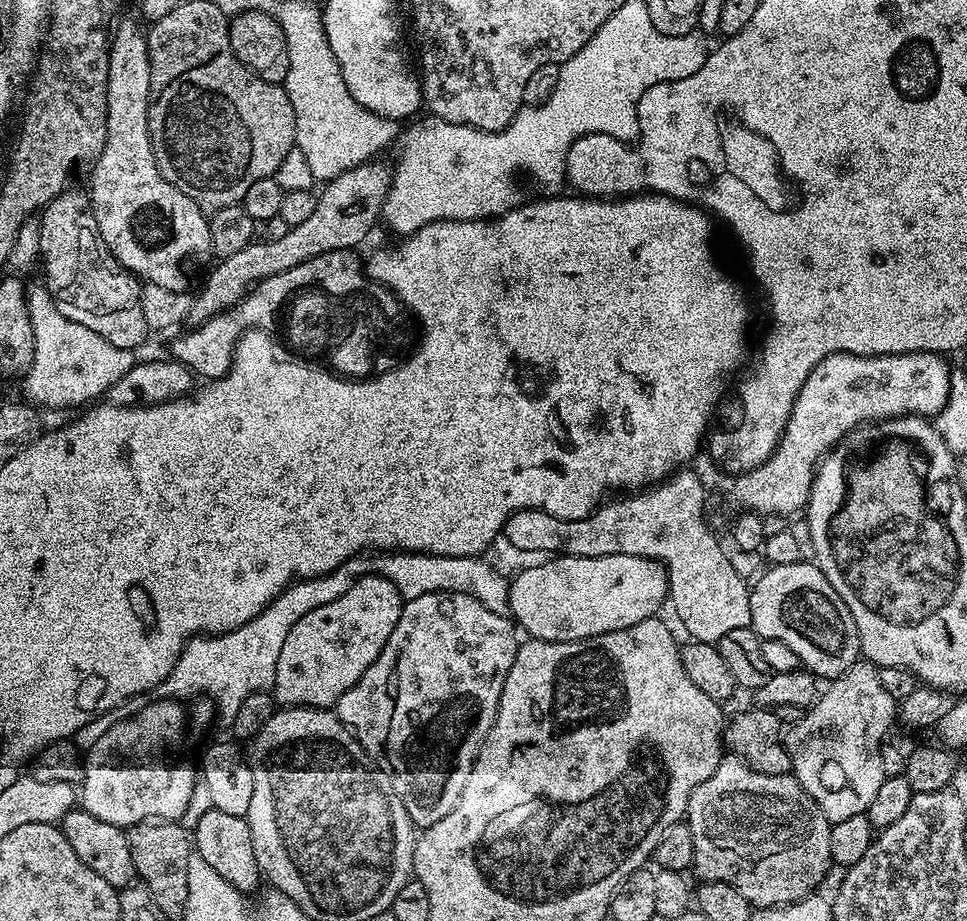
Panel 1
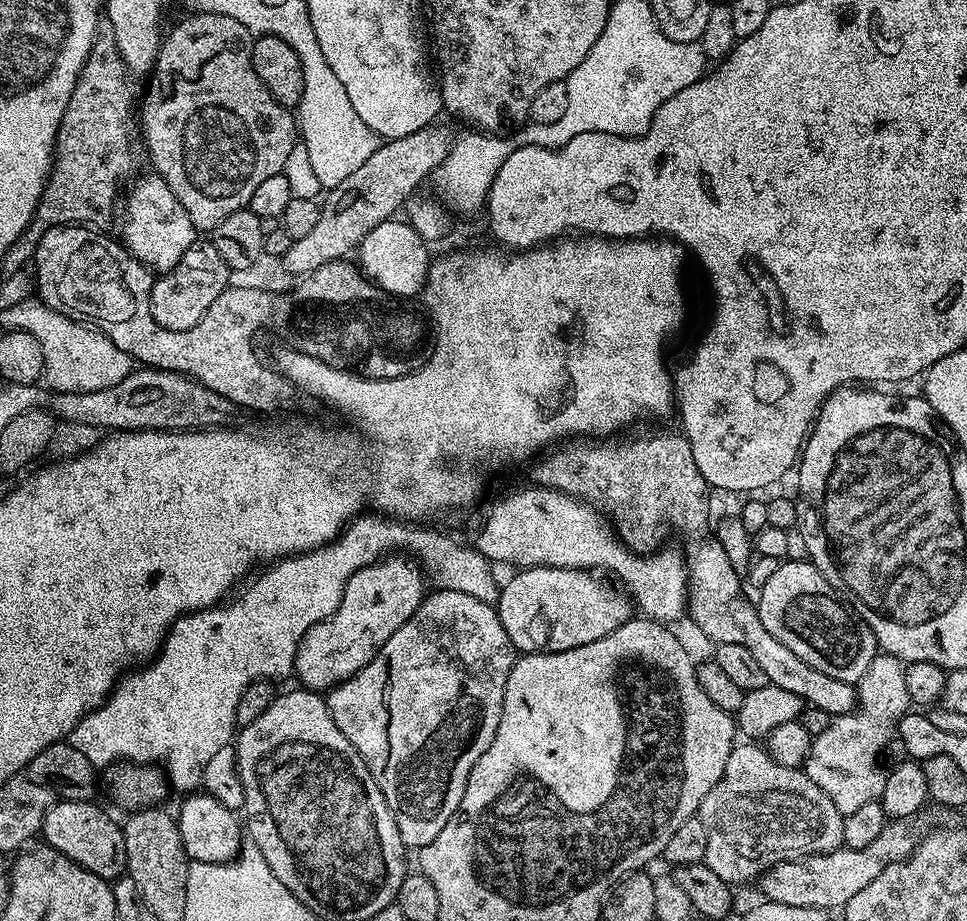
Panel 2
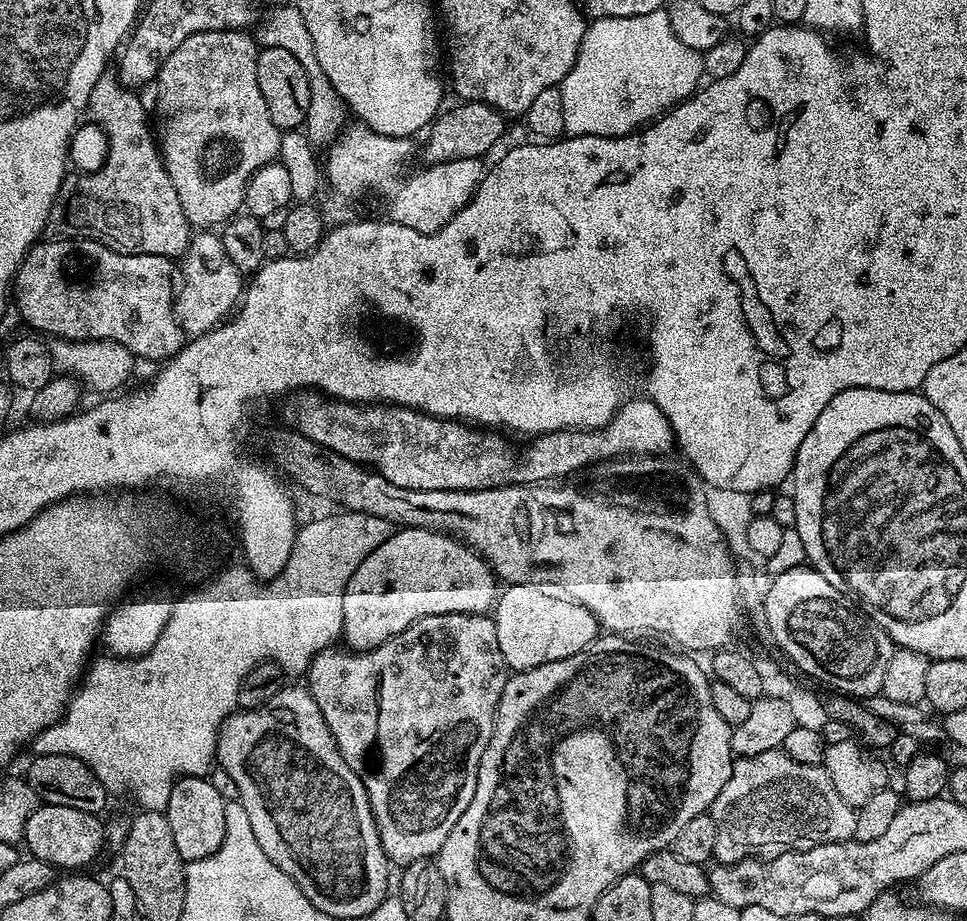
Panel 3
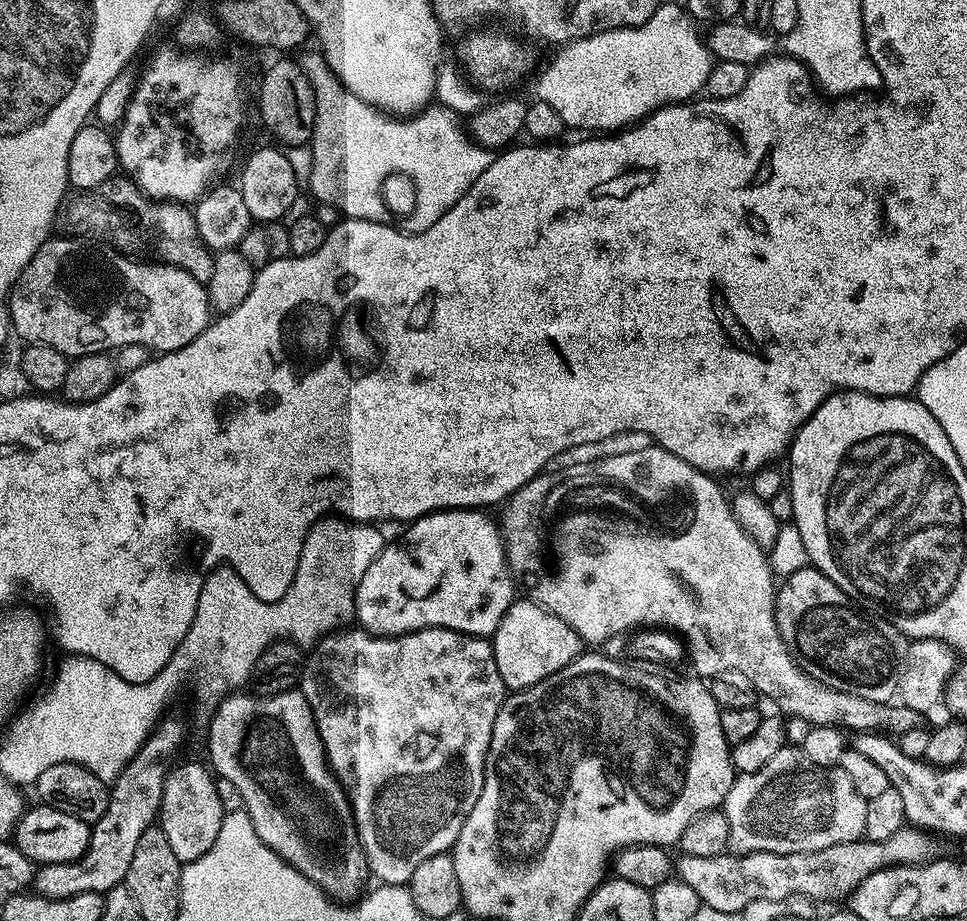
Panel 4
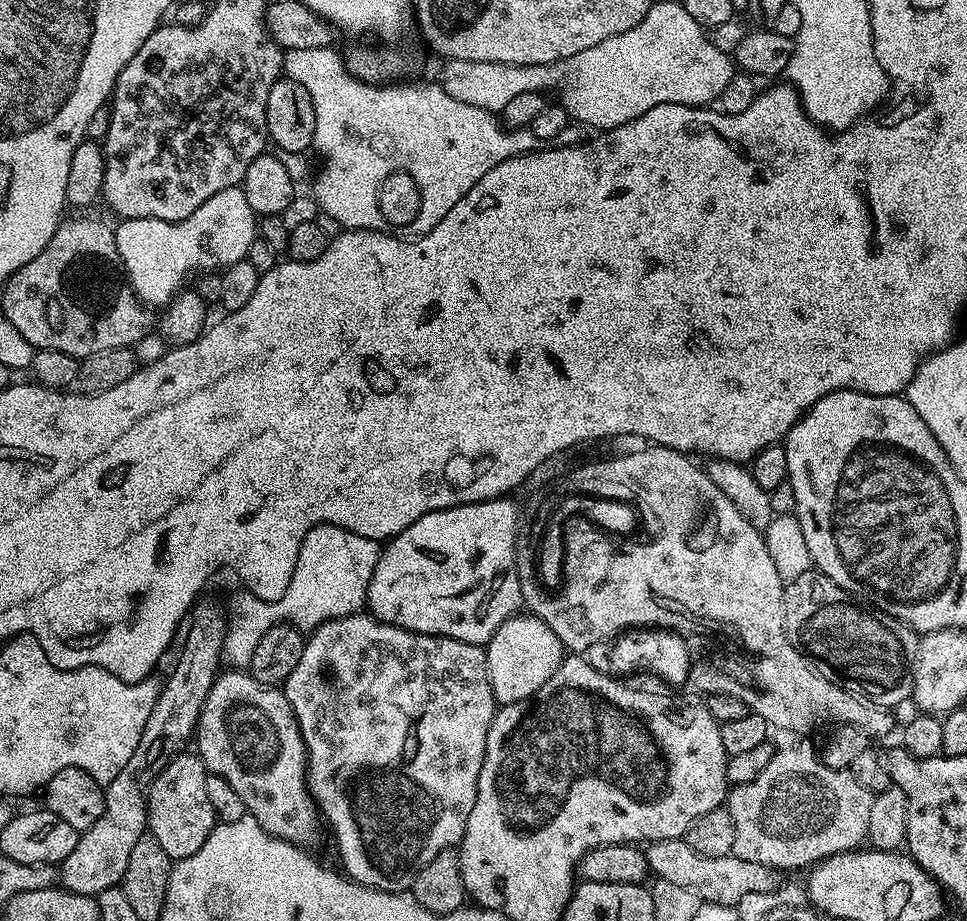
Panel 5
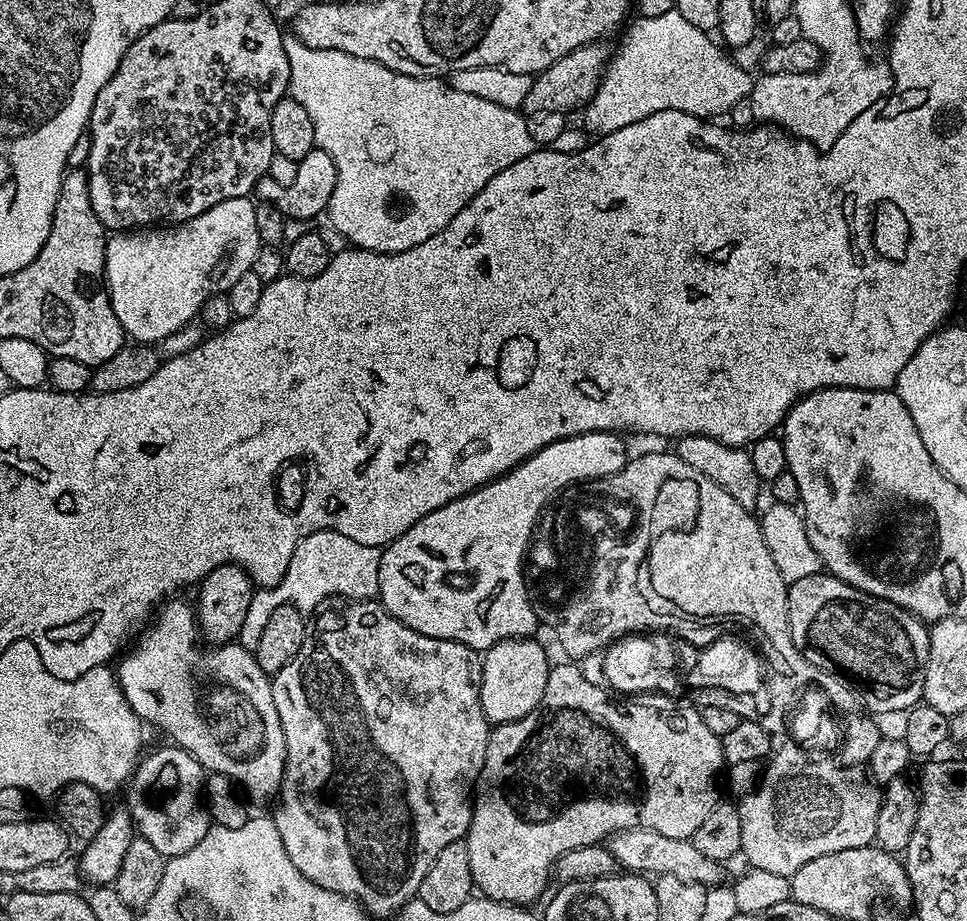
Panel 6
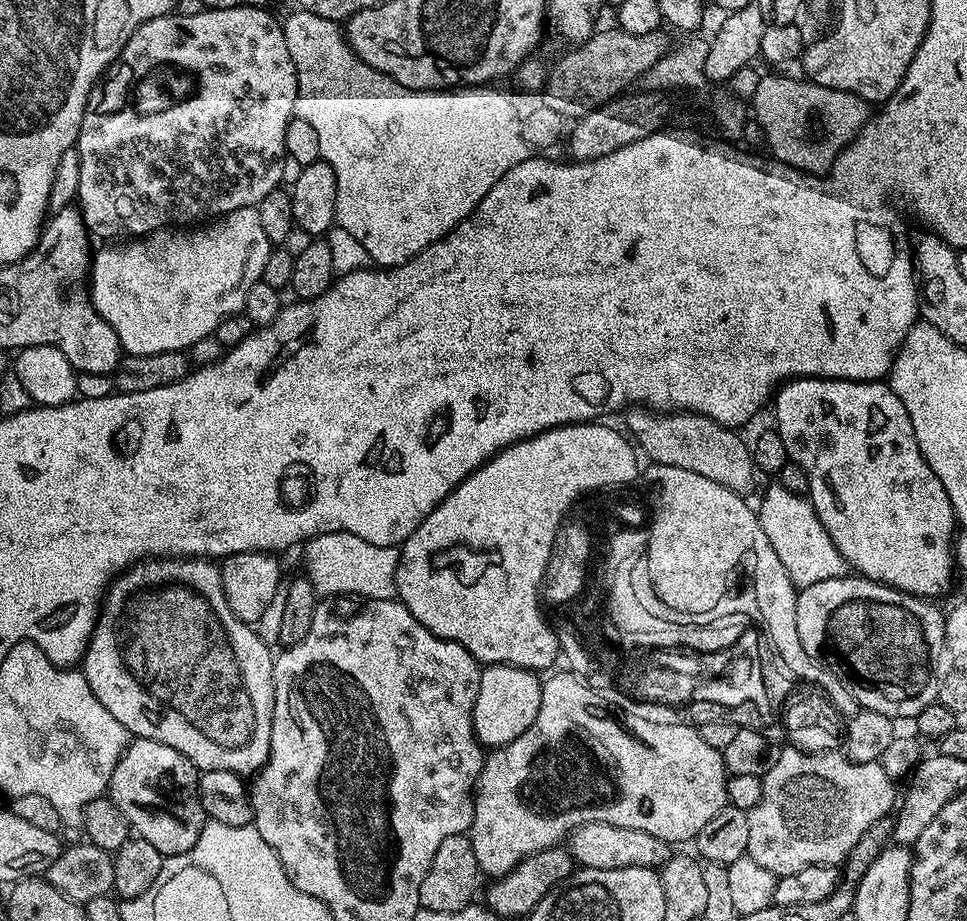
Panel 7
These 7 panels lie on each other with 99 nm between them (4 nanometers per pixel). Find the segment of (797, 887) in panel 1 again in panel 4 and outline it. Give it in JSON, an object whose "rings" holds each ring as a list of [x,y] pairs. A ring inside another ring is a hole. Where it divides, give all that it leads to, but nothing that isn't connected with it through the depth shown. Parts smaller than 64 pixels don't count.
{"rings":[[[785,746],[778,750],[778,754],[774,754],[774,758],[770,758],[770,762],[766,762],[766,766],[762,766],[762,770],[741,772],[730,786],[722,805],[728,827],[728,847],[738,856],[751,852],[798,854],[854,842],[861,839],[866,830],[867,805],[868,801],[862,798],[862,794],[858,794],[846,770],[839,766],[814,766],[814,762],[804,756],[799,746]]]}

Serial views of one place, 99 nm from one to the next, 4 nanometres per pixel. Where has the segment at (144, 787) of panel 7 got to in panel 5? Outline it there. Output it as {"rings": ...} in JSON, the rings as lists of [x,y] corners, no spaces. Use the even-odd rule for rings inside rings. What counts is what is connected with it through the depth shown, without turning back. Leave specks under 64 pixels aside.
{"rings":[[[181,754],[175,756],[148,785],[148,832],[166,850],[171,860],[185,860],[198,850],[202,850],[202,842],[210,838],[212,829],[218,821],[214,814],[214,806],[210,806],[210,798],[206,795],[206,778],[210,775],[199,755]]]}

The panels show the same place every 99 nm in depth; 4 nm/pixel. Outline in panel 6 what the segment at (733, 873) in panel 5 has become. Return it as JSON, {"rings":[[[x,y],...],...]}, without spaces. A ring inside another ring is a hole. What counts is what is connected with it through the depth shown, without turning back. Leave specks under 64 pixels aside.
{"rings":[[[627,828],[608,837],[606,846],[610,854],[614,854],[617,865],[632,874],[647,874],[652,878],[674,874],[674,878],[682,878],[682,882],[703,884],[707,889],[723,885],[726,880],[725,865],[714,858],[705,858],[692,845],[691,839],[666,838],[666,834],[658,834],[658,830],[649,828]]]}

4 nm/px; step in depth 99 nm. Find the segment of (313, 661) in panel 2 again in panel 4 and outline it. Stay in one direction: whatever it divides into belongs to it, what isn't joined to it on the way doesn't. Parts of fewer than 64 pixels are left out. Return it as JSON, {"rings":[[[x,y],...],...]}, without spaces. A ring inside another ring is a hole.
{"rings":[[[458,508],[429,512],[413,520],[400,540],[377,551],[374,562],[362,574],[356,587],[354,620],[371,636],[404,636],[419,628],[449,628],[471,636],[491,637],[512,604],[514,577],[509,572],[501,529],[483,511]]]}

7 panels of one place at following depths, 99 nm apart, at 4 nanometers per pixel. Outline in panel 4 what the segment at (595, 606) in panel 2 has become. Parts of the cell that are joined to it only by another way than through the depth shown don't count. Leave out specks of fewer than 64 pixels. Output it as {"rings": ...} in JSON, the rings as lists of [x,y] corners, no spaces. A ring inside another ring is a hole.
{"rings":[[[531,598],[513,599],[491,641],[494,662],[498,662],[498,674],[502,674],[502,682],[508,690],[529,688],[542,682],[542,678],[550,678],[550,674],[562,670],[562,666],[575,660],[582,652],[580,635],[569,624],[562,622],[562,618]]]}

